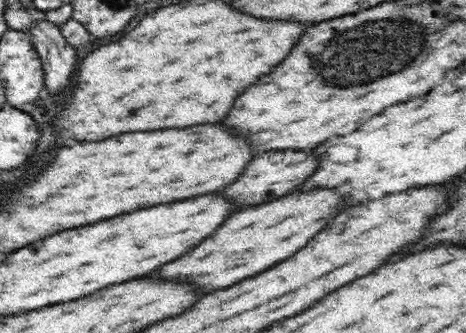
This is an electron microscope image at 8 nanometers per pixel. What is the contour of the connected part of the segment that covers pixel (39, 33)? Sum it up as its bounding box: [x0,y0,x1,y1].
[27,19,77,93]

